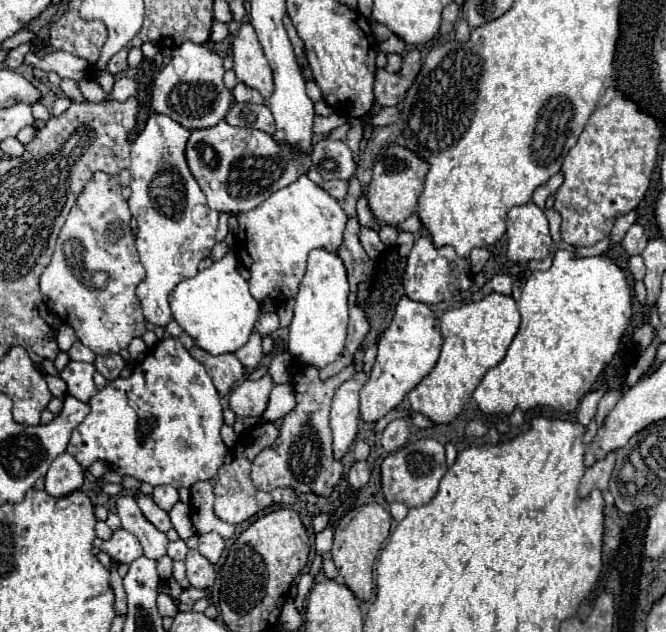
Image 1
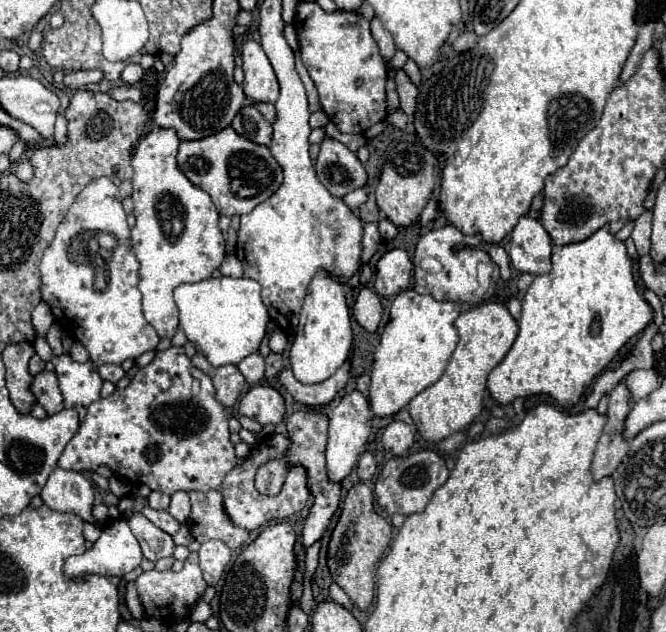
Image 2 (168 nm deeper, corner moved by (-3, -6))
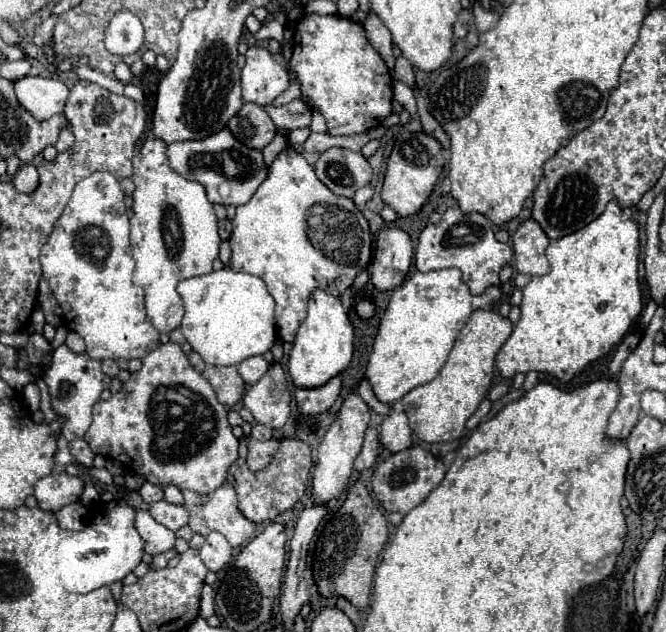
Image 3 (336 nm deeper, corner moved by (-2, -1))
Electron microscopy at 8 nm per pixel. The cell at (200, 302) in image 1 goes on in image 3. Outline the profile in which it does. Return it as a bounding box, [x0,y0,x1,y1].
[177,268,275,366]

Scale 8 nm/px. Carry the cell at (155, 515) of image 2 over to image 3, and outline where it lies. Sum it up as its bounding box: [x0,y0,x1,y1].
[149,500,189,532]

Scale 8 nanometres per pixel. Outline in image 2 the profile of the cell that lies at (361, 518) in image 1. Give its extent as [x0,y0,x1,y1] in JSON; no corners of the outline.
[328,483,392,611]

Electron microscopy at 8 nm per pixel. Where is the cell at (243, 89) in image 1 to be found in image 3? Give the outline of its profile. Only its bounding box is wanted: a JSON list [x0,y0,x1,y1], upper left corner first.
[265,100,311,130]

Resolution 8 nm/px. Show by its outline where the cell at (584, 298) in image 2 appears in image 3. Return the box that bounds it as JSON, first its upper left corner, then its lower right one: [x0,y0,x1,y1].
[495,200,643,384]

